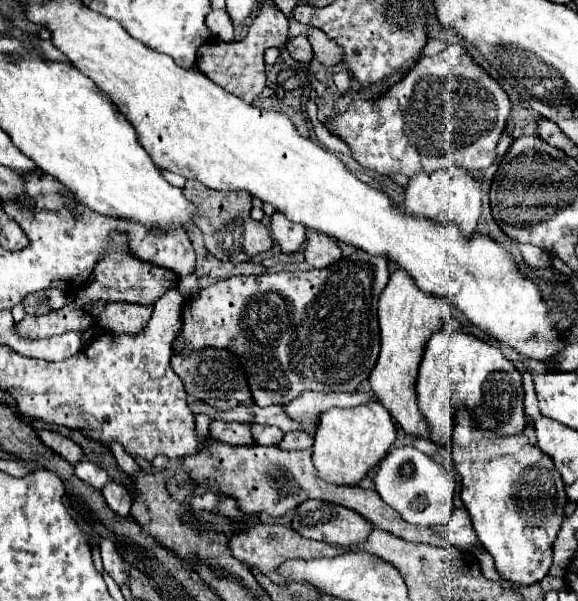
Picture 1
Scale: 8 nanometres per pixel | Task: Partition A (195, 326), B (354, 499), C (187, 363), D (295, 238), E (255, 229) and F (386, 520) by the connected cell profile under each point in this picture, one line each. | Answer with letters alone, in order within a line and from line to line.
A
B F
C
D
E

